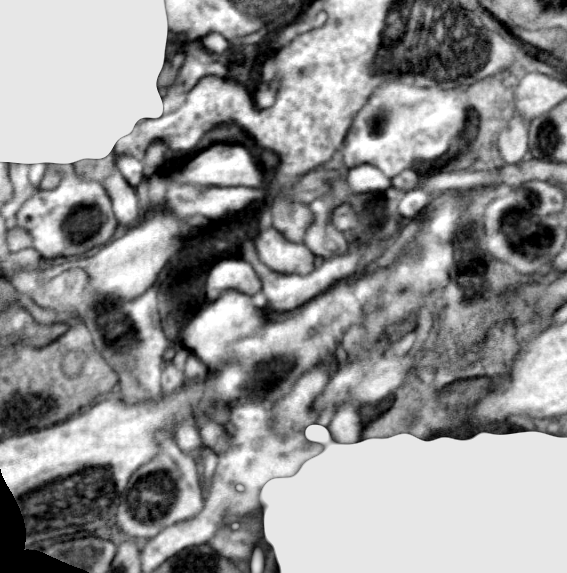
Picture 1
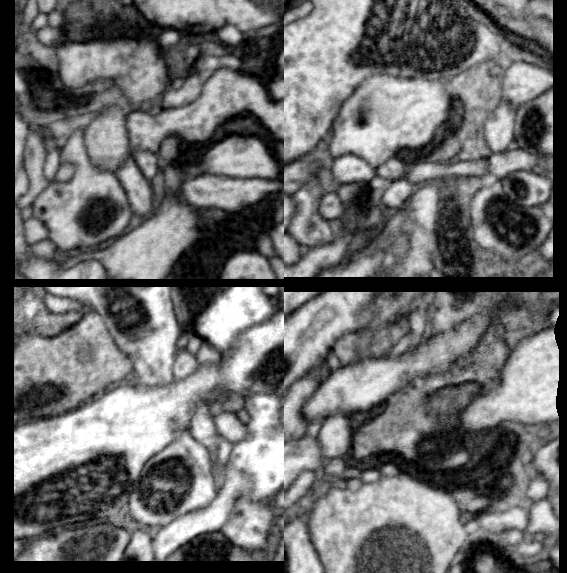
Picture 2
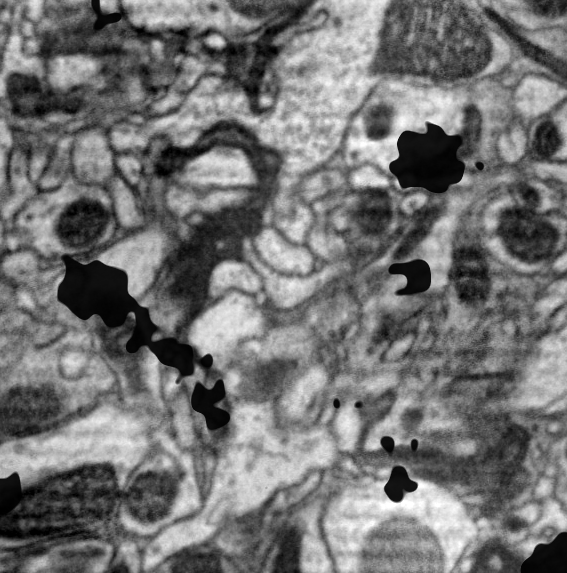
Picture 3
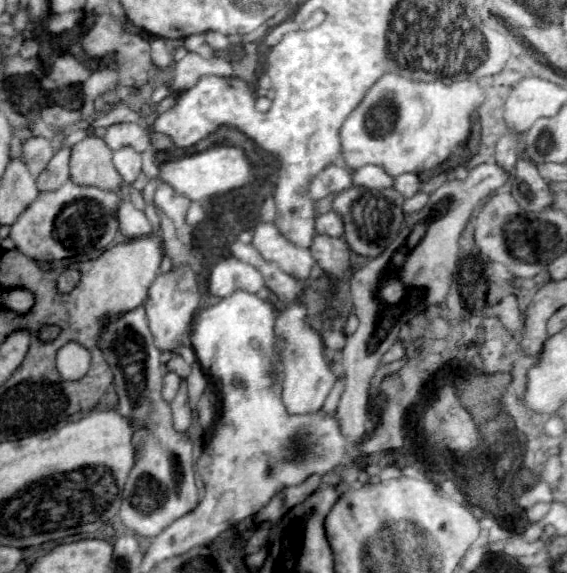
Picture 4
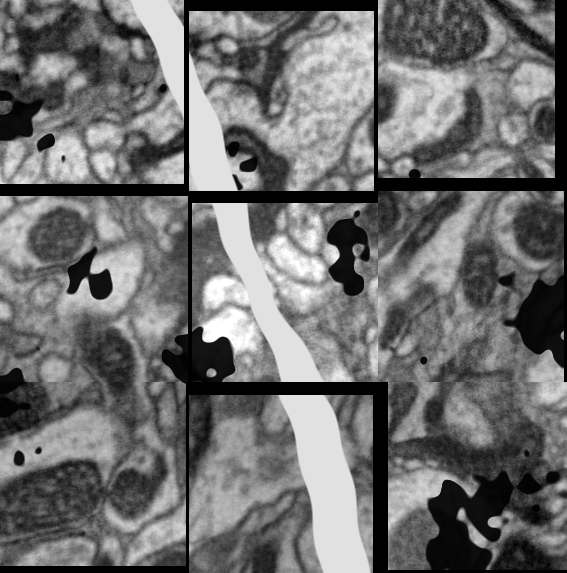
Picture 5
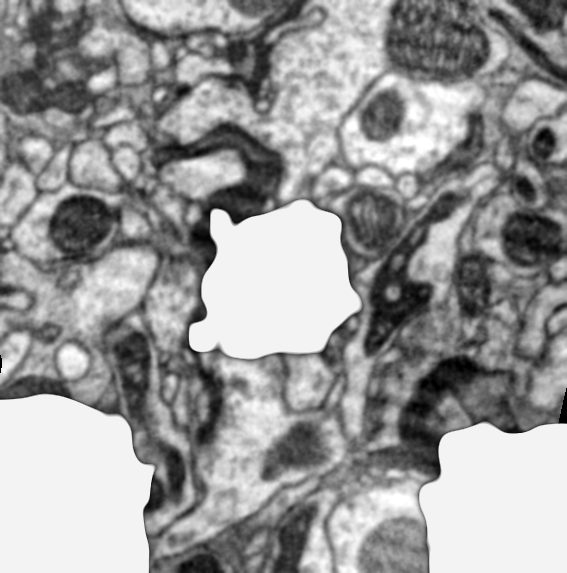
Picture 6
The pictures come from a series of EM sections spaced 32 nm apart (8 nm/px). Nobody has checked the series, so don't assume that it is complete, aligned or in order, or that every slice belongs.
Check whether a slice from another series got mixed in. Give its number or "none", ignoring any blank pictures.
none

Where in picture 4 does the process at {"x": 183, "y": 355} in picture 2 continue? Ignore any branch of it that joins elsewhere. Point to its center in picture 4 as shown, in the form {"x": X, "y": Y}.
{"x": 171, "y": 382}

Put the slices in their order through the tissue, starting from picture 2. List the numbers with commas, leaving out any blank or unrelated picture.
2, 1, 3, 5, 4, 6

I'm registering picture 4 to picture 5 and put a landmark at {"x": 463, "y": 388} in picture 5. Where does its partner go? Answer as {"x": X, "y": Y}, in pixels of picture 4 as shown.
{"x": 447, "y": 394}

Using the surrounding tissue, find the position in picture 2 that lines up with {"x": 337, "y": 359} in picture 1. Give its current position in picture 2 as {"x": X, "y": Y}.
{"x": 328, "y": 364}

